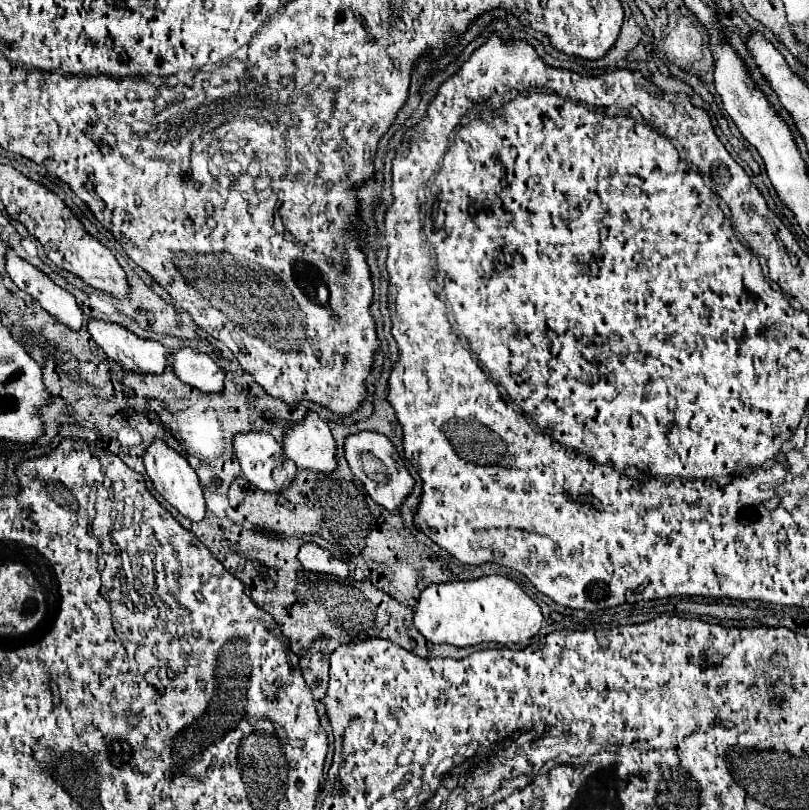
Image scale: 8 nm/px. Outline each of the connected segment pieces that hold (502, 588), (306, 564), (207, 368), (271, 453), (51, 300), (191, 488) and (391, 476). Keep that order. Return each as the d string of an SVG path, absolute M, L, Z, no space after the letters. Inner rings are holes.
M504 575L428 585L414 607L414 627L428 641L450 643L456 647L472 647L484 641L504 645L524 643L540 631L542 621L544 617L538 603L526 595L518 583Z
M304 543L300 547L298 559L302 563L304 569L310 571L318 571L318 573L332 573L338 577L346 577L348 575L348 565L344 561L338 561L336 557L332 557L332 553L316 543Z
M180 347L168 351L168 365L180 381L204 391L218 393L224 389L224 371L206 355L190 347Z
M248 431L234 435L234 457L240 463L242 475L262 491L280 491L296 475L296 465L282 453L282 445L268 433L262 431Z
M12 249L6 253L6 271L10 279L28 295L32 295L50 315L62 321L70 329L80 329L84 321L82 309L66 289L58 287L46 273L28 261L20 259Z
M152 439L152 443L148 445L148 449L144 451L144 467L148 477L154 483L154 489L172 505L176 507L184 517L192 519L192 521L200 521L204 517L206 505L204 505L204 495L202 495L202 487L200 481L194 473L194 469L188 465L186 459L180 457L178 451L170 449L164 441L160 439Z
M360 431L354 435L348 435L344 439L344 457L350 465L350 471L356 479L360 479L368 491L368 495L382 507L386 507L388 511L396 511L404 497L410 493L414 479L410 477L410 473L406 471L404 463L400 457L396 457L396 449L390 443L390 439L386 435L374 433L374 431Z

